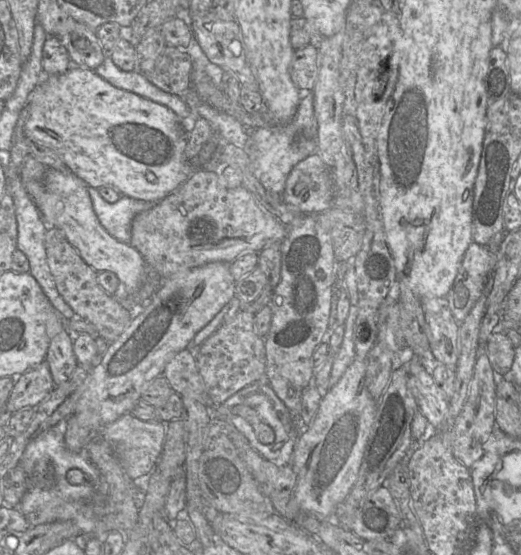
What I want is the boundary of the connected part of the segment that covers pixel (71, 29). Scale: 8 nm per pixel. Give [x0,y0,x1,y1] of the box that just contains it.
[56,19,106,70]

